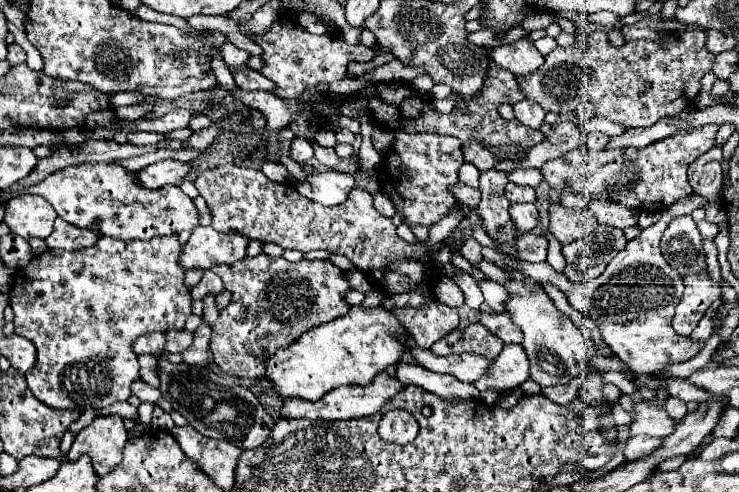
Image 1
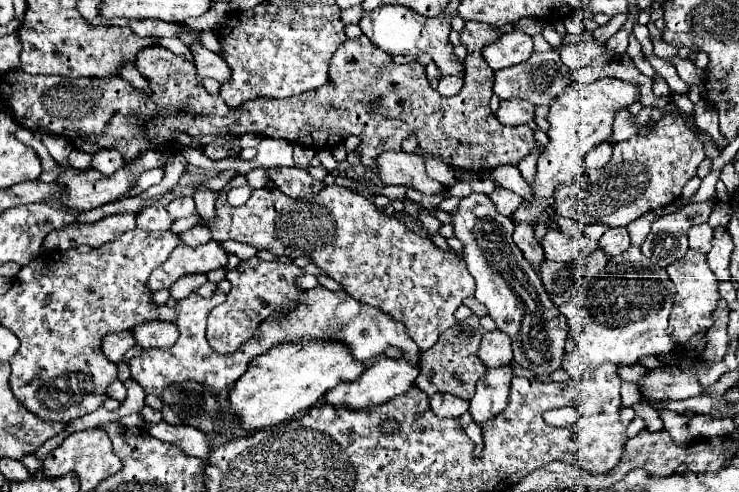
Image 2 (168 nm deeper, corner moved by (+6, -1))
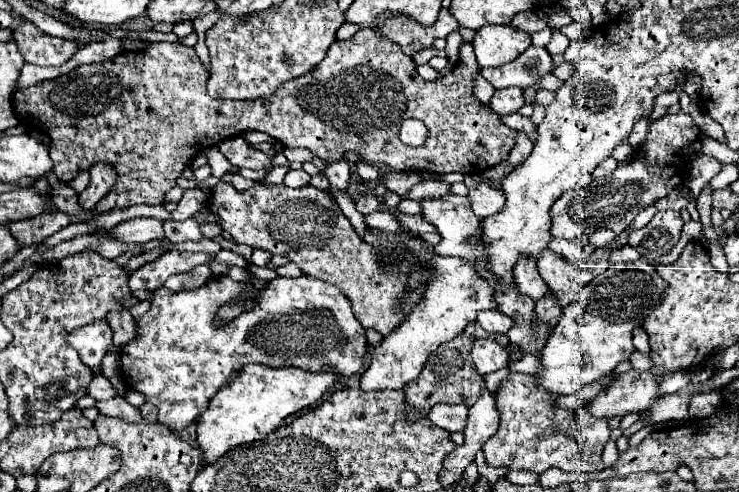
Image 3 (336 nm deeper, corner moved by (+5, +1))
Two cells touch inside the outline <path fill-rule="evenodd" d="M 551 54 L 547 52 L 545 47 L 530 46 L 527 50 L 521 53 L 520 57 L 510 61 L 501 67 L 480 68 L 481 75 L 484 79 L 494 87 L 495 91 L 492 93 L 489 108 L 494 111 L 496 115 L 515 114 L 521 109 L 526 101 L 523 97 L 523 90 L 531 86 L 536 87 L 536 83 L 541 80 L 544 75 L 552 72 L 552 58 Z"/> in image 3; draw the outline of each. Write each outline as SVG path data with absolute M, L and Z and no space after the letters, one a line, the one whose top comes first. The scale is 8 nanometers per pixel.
M530 46L525 52L521 53L520 57L510 61L510 63L501 67L480 68L480 72L494 89L504 89L506 87L515 86L524 90L531 86L536 87L536 83L538 83L544 75L548 75L552 72L551 57L551 54L547 52L545 47Z
M511 86L504 89L495 89L490 99L489 108L496 115L515 114L526 104L523 97L523 90Z

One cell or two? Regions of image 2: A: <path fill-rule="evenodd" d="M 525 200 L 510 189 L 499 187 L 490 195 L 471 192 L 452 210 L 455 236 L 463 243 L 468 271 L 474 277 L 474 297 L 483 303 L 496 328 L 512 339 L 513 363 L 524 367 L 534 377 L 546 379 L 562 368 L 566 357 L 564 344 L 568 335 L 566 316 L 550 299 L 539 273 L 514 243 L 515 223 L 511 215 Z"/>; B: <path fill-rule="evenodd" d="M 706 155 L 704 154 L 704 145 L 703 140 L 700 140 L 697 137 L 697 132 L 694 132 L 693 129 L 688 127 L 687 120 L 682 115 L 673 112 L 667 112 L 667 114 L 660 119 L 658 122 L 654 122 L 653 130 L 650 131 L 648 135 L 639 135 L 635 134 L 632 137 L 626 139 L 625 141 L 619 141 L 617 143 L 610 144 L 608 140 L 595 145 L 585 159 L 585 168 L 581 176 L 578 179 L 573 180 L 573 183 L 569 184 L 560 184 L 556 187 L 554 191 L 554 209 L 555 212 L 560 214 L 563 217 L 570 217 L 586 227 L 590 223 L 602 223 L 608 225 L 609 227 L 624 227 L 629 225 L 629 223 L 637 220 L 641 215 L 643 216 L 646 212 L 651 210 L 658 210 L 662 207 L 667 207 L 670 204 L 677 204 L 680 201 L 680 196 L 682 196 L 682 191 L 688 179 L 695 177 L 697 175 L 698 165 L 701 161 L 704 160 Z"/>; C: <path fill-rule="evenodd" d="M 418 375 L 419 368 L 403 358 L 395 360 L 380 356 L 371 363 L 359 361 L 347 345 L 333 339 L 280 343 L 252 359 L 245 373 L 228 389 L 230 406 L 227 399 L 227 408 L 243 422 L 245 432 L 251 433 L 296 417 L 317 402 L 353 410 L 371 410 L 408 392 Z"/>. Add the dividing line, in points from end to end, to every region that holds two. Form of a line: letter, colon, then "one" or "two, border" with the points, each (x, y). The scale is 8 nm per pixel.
A: two, border (489, 196), (497, 209), (509, 216)
B: two, border (613, 144), (607, 163), (598, 167), (585, 167)
C: two, border (368, 363), (360, 376), (355, 380), (339, 382), (321, 397), (321, 401)

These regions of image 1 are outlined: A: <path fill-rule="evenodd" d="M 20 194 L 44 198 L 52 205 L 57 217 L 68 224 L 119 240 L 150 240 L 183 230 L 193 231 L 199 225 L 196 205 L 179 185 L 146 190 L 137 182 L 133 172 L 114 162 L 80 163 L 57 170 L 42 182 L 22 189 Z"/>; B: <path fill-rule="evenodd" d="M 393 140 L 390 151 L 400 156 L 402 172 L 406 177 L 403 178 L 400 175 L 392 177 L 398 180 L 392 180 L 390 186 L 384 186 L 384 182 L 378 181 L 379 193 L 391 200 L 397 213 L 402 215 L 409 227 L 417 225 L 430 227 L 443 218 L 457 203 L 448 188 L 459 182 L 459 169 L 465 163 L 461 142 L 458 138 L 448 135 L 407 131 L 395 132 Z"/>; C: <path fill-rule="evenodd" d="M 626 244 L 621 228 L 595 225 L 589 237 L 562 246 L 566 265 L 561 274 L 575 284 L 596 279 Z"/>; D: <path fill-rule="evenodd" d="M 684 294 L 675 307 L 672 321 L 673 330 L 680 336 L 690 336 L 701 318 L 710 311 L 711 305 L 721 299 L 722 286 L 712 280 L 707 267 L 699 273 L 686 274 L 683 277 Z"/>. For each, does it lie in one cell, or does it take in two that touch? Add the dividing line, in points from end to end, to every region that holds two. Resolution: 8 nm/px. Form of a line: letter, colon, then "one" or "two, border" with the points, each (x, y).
A: one
B: one
C: one
D: one

